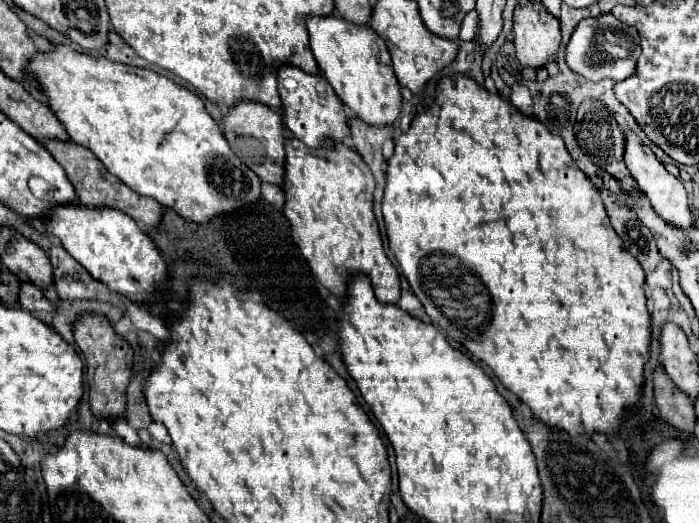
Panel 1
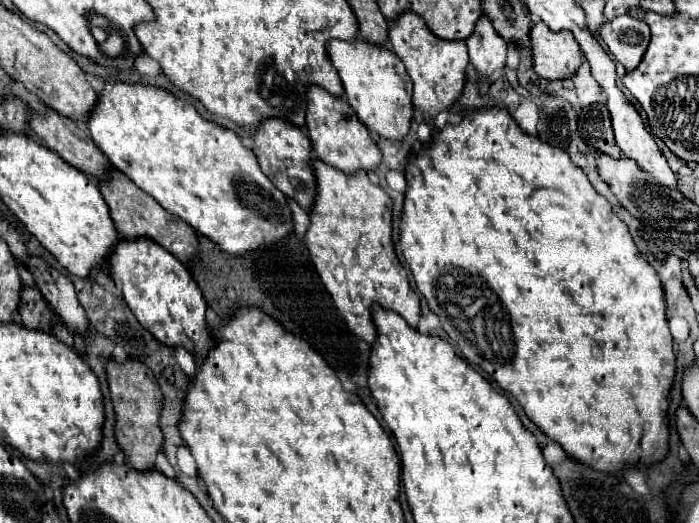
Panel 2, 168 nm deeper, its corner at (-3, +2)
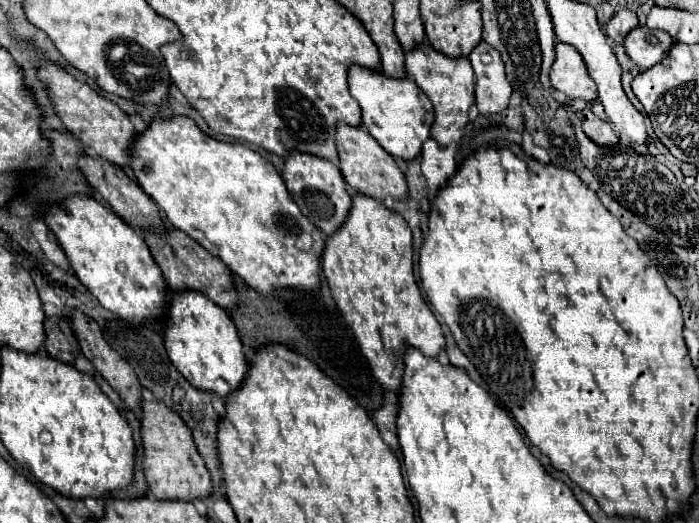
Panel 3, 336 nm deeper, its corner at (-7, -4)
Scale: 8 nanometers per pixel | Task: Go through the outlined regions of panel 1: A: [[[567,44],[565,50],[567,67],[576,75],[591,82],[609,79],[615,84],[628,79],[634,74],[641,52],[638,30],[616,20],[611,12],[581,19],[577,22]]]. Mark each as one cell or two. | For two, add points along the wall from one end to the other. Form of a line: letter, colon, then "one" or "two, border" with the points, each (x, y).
A: one

